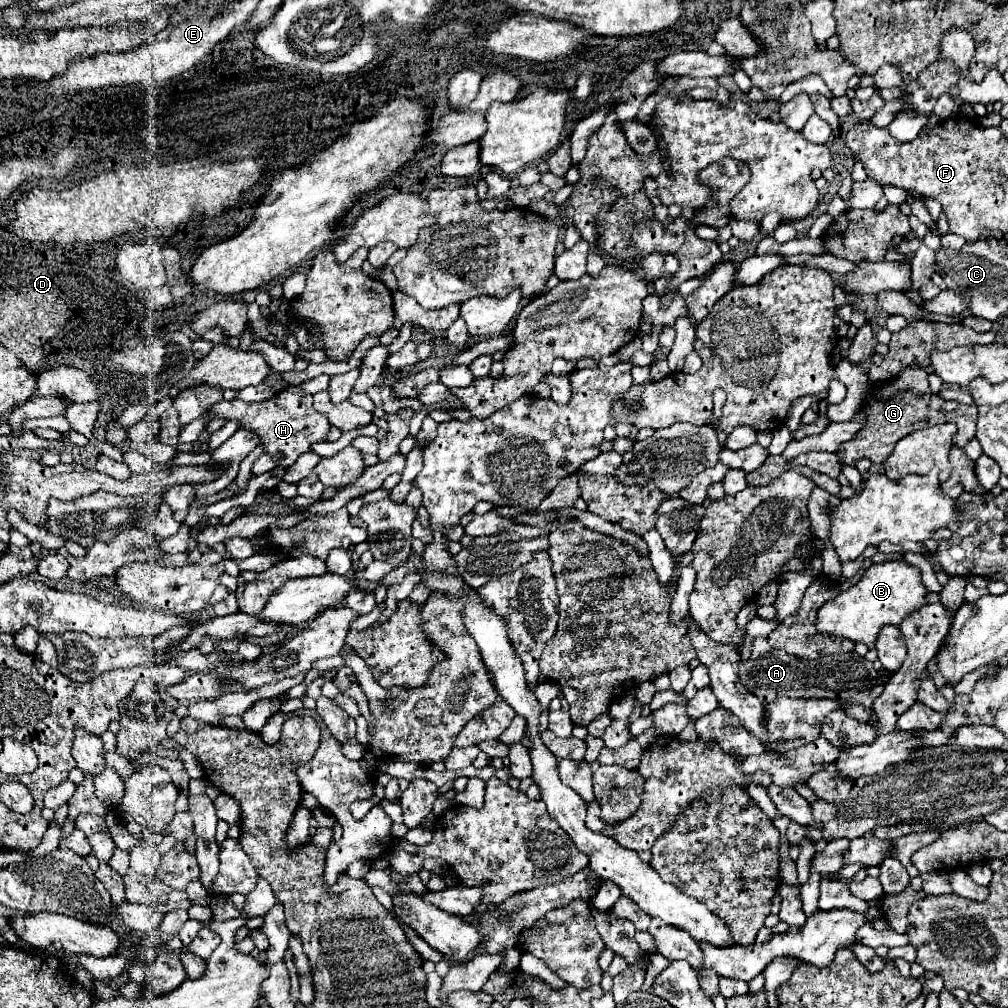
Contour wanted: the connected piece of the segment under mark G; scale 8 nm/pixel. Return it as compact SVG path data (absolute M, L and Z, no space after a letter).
M906 367L902 369L894 379L890 381L876 381L866 393L866 399L860 407L860 411L866 413L866 421L862 423L862 429L846 441L842 449L836 451L836 457L842 465L854 465L858 459L868 457L872 463L884 463L886 457L892 453L894 445L898 439L918 431L926 429L928 425L938 425L938 423L954 423L958 431L954 433L954 445L964 447L976 433L976 415L978 409L974 405L960 405L958 409L944 413L944 411L934 411L930 407L930 385L928 385L928 371L922 367Z

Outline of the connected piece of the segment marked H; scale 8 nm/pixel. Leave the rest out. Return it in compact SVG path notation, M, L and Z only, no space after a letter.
M288 385L278 395L264 399L264 401L256 401L256 403L244 403L244 401L238 401L238 399L220 401L208 413L212 413L214 417L228 419L228 421L238 421L242 429L258 433L260 447L264 449L264 453L270 455L272 461L276 465L282 465L282 467L294 465L294 461L302 453L312 451L312 447L310 447L312 443L326 441L328 431L330 431L328 419L314 411L312 395L304 393L300 387L294 387L294 385Z

